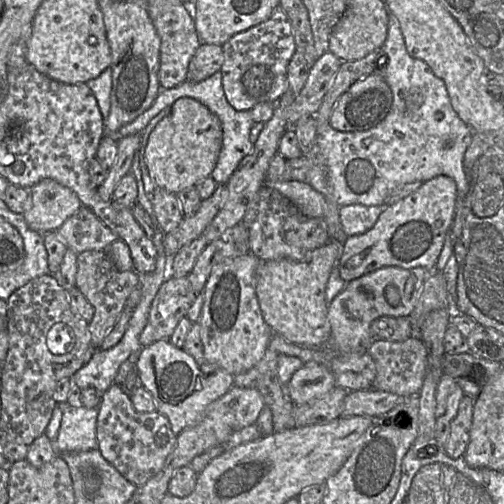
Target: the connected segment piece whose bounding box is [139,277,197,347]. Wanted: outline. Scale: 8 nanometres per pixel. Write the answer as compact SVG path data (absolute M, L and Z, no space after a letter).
M168 277L151 303L146 326L139 336L141 347L169 339L196 296L187 277Z

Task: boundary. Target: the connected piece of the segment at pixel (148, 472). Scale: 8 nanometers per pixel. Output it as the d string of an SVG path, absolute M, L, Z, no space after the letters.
M113 383L101 396L97 419L98 449L122 476L141 486L156 475L176 445L176 435L164 415L158 411L137 412L128 397Z

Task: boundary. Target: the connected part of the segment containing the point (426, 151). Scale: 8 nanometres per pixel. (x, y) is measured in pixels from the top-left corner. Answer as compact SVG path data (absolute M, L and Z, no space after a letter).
M389 9L388 14L388 34L381 47L387 63L379 72L374 72L384 77L392 91L393 102L388 114L375 127L365 131L341 132L333 129L329 121L324 122L317 127L316 142L309 154L286 162L291 180L308 184L326 199L337 203L340 224L347 236L360 235L371 229L383 212L388 196L405 184L426 182L439 175L452 178L457 186L455 213L470 189L470 177L463 161L473 131L453 109L445 82L424 61L409 55L397 18Z

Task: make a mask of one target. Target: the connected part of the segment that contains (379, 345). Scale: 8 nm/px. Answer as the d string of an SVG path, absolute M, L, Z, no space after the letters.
M412 336L402 342L373 340L367 350L375 363L376 375L371 389L414 398L420 392L427 366L427 350L423 342Z

